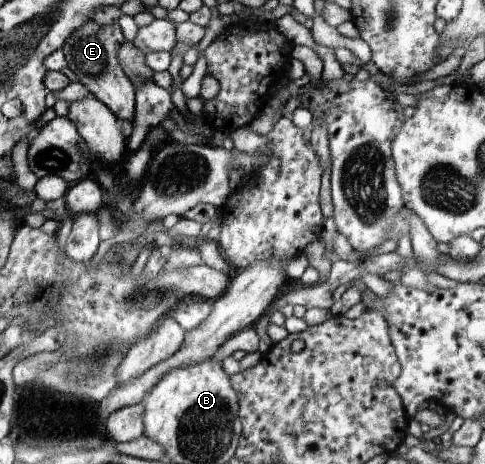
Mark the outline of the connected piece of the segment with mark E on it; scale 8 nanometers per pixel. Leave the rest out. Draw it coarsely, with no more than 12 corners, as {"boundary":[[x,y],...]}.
{"boundary":[[92,18],[61,51],[67,67],[118,119],[135,90],[118,60],[119,23]]}

